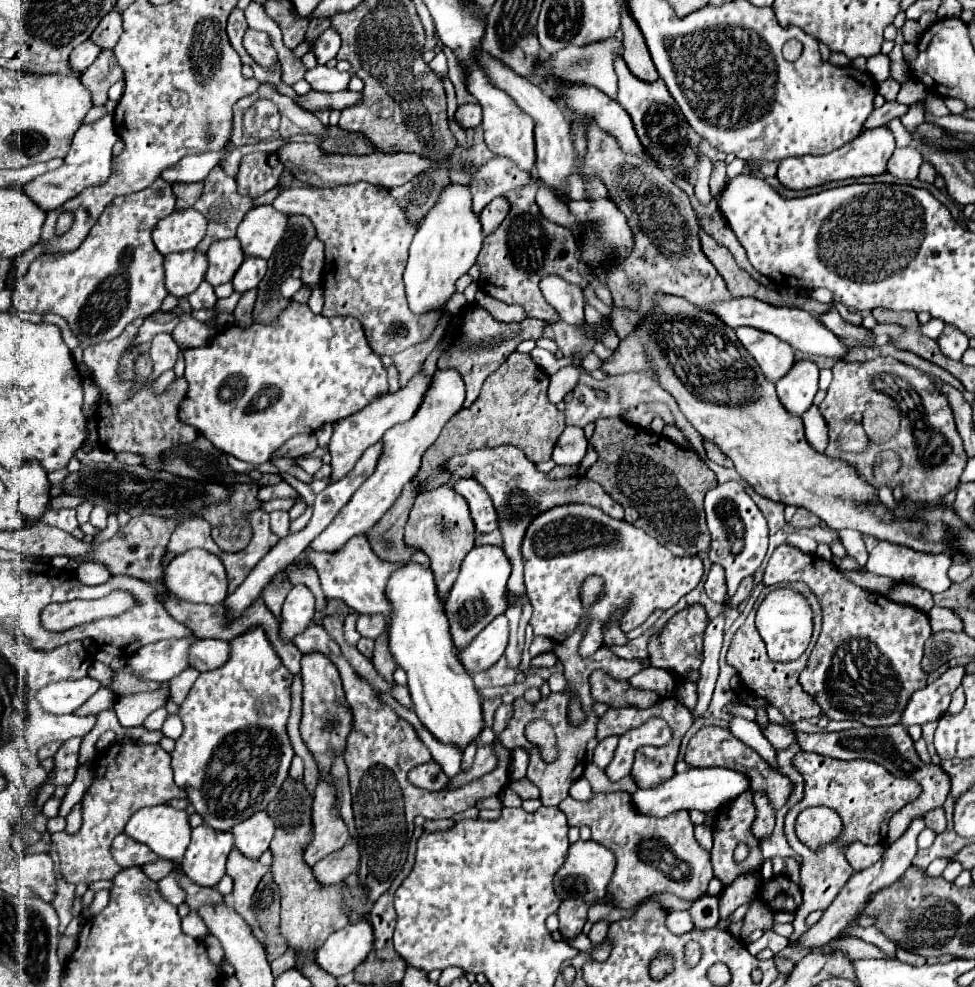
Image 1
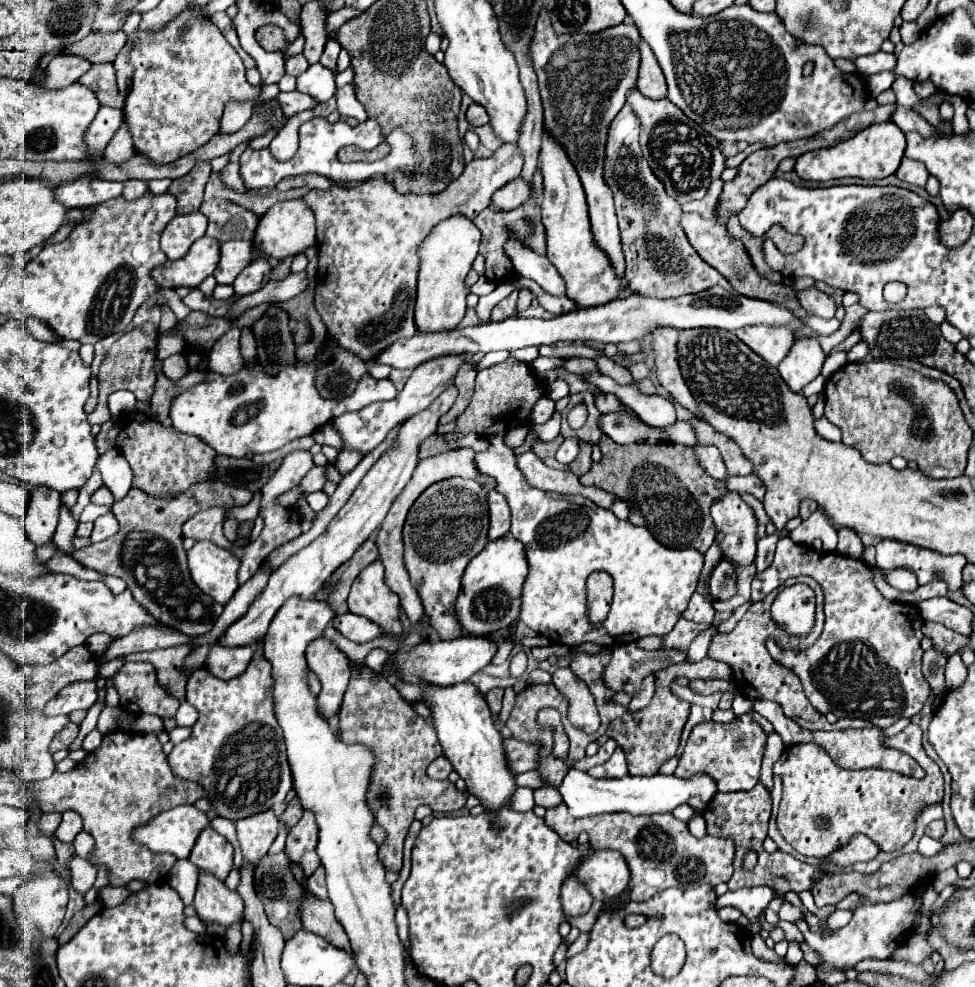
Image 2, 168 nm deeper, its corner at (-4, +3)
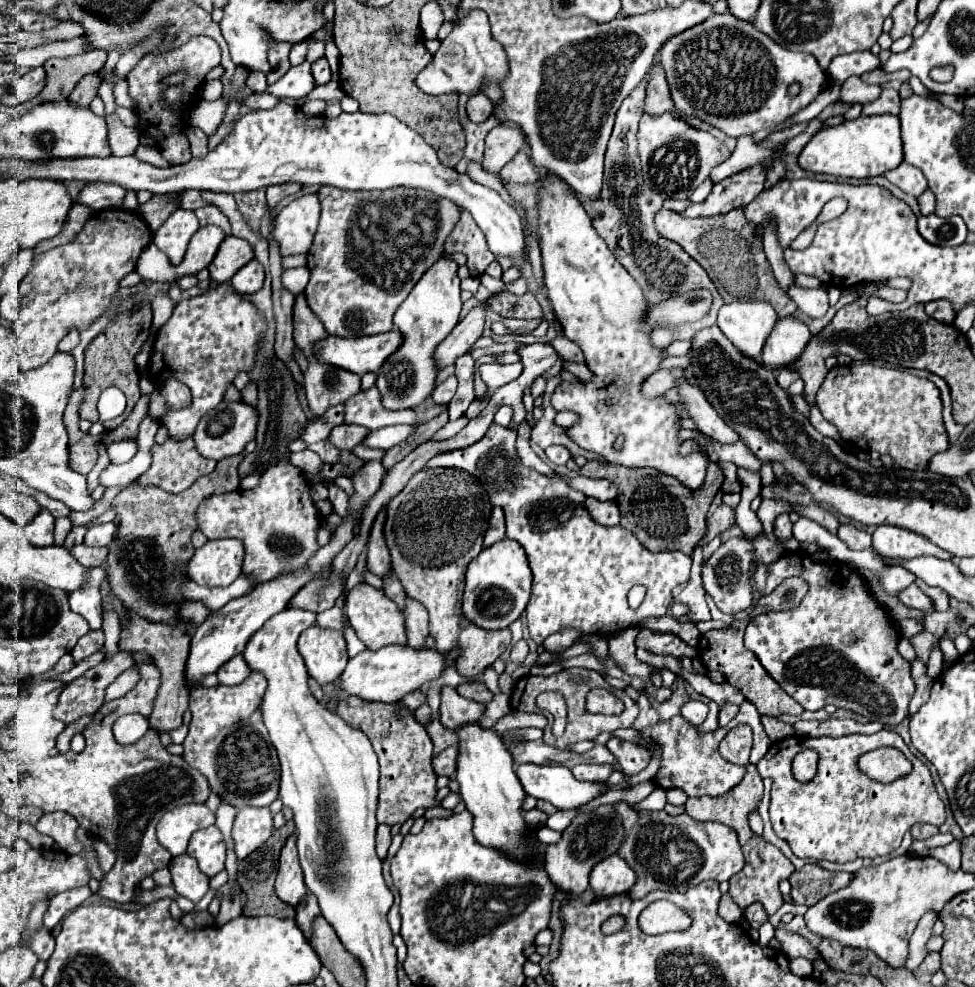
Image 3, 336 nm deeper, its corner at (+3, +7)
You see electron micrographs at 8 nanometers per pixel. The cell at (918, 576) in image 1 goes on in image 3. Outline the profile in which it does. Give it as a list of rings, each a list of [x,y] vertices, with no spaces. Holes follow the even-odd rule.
[[[883,525],[875,529],[873,549],[887,559],[911,559],[921,555],[933,555],[947,561],[955,559],[955,555],[945,553],[943,549],[933,545],[929,539],[901,527],[891,527],[891,525]]]

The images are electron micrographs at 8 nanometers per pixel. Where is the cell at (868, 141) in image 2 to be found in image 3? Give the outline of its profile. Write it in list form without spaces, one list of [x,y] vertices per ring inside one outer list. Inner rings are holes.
[[[875,115],[875,117],[857,117],[845,121],[837,127],[823,129],[813,135],[799,155],[801,169],[809,173],[829,173],[835,177],[853,177],[865,179],[883,175],[889,169],[895,169],[903,161],[903,147],[899,135],[899,117],[895,115]]]

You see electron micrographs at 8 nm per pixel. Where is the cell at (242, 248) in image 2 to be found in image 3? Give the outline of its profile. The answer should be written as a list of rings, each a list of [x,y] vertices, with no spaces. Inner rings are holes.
[[[233,235],[225,237],[217,249],[215,259],[209,265],[211,279],[215,283],[225,283],[251,259],[253,259],[253,247],[245,239]]]

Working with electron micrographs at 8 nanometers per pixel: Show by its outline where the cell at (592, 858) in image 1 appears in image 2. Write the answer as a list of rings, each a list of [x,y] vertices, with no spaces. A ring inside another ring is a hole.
[[[594,851],[578,867],[578,877],[594,899],[608,901],[628,887],[630,869],[618,851]]]

